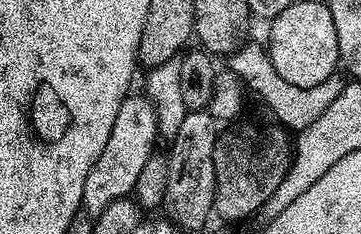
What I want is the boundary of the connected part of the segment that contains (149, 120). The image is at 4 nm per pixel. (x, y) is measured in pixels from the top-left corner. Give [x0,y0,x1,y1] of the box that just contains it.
[81,94,159,218]

